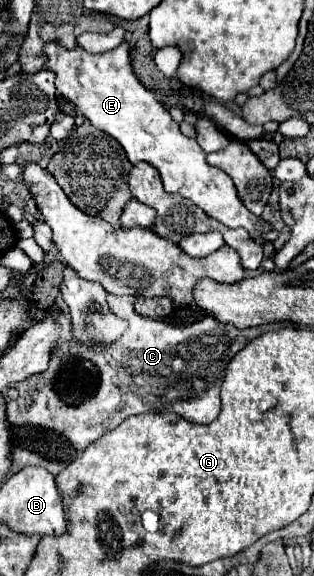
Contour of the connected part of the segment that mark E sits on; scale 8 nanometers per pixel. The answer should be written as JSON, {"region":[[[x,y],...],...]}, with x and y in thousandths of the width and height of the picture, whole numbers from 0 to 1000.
{"region":[[[162,71],[143,78],[143,92],[156,99],[150,120],[182,130],[182,158],[207,172],[239,179],[296,220],[347,231],[366,245],[379,245],[424,286],[436,286],[443,280],[468,280],[475,286],[487,286],[513,300],[532,335],[576,335],[634,363],[646,363],[672,380],[723,394],[780,394],[806,415],[863,401],[863,391],[850,384],[838,384],[831,377],[806,377],[780,363],[780,356],[768,356],[736,307],[653,280],[653,266],[621,248],[621,241],[589,238],[570,227],[570,214],[545,207],[538,193],[494,172],[475,155],[443,144],[417,120],[411,85],[398,71],[360,89],[315,95],[290,95],[258,82],[220,89]]]}

